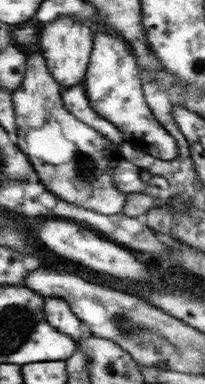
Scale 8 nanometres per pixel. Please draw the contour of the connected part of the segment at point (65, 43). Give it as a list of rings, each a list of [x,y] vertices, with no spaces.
[[[62,17],[52,23],[44,23],[41,48],[52,76],[63,89],[80,85],[86,80],[92,61],[94,48],[93,31],[89,29],[89,21],[81,21],[78,17]]]

